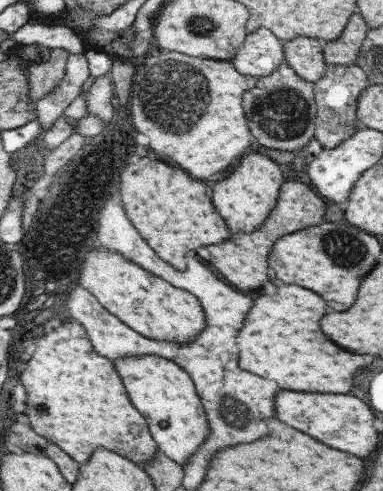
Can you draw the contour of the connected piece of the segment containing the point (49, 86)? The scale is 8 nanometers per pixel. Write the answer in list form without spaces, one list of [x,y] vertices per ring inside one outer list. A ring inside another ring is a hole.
[[[54,48],[47,62],[44,64],[36,62],[36,65],[23,69],[29,83],[29,99],[33,103],[37,103],[39,99],[51,93],[60,83],[65,74],[69,54],[67,49]]]

